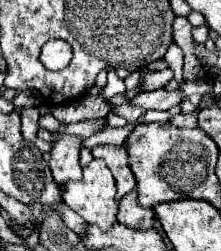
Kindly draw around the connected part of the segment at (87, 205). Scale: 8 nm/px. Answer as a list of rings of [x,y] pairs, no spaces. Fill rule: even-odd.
[[[93,159],[83,169],[81,181],[69,181],[63,189],[63,199],[69,209],[81,215],[89,225],[111,229],[117,223],[119,203],[115,199],[117,187],[109,167],[101,159]]]

